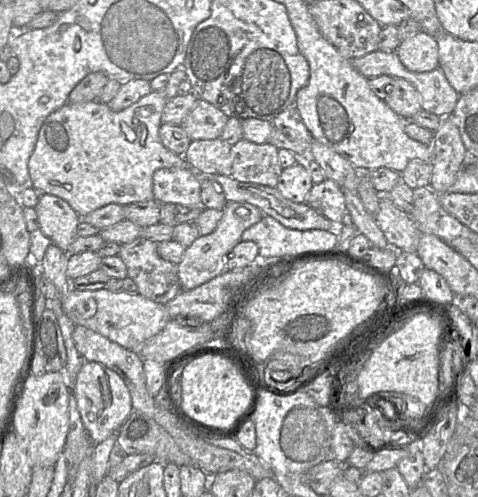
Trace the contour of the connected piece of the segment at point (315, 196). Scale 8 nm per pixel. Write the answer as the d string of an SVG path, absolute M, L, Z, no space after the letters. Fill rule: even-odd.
M330 179L314 184L305 203L335 224L341 224L347 211L342 189Z

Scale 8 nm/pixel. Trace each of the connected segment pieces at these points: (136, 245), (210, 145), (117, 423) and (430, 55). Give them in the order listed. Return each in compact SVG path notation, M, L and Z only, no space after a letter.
M145 238L122 244L118 256L127 267L130 277L138 287L138 293L157 303L166 304L182 290L178 276L178 265L162 259L157 253L157 243Z
M217 139L192 141L183 155L190 167L203 173L231 176L231 146Z
M86 361L83 364L74 383L74 397L92 443L100 443L118 430L134 410L124 380L115 371L98 362Z
M423 31L400 42L396 54L403 66L411 72L430 72L439 66L437 42Z

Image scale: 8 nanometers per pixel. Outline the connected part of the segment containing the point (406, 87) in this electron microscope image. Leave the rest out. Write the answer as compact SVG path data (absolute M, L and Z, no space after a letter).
M394 78L393 89L384 102L401 118L410 118L421 110L421 96L416 88L403 78Z

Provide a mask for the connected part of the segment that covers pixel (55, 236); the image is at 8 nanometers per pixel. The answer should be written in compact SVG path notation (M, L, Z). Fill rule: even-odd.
M40 194L34 209L39 221L39 230L55 246L66 252L77 238L81 217L65 200L50 194Z

